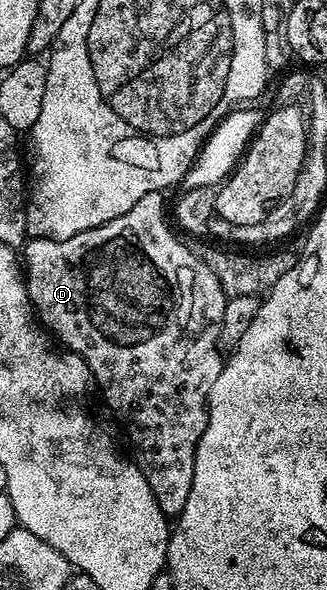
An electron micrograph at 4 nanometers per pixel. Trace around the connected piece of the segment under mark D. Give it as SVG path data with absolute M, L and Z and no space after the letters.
M164 192L146 194L146 198L138 198L136 205L126 214L122 214L102 226L86 230L82 234L74 234L74 238L66 238L65 240L29 239L22 248L22 268L26 273L28 299L35 315L36 312L40 315L38 317L39 323L67 351L76 352L84 359L86 366L92 372L95 387L97 384L104 391L105 402L112 407L113 414L124 423L128 430L128 440L132 443L131 459L146 478L146 482L150 482L150 490L154 490L154 498L161 510L164 511L165 516L175 518L186 506L186 498L190 498L190 486L194 482L194 454L208 421L206 397L208 391L214 386L214 382L218 382L218 374L224 369L220 348L222 349L224 318L229 311L230 300L224 295L222 286L210 270L210 266L202 263L195 251L191 247L187 248L168 229L168 224L164 221L164 198L166 198Z

